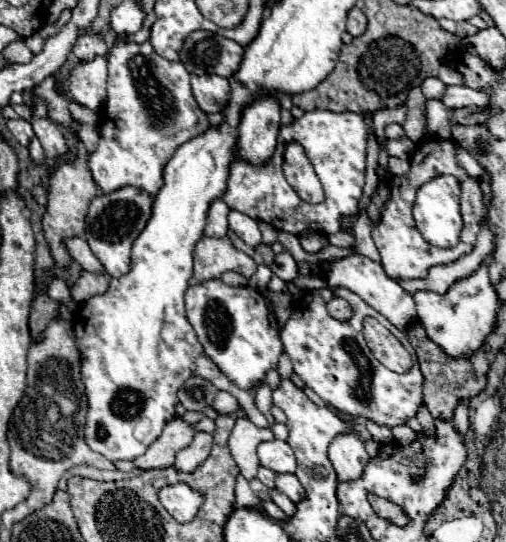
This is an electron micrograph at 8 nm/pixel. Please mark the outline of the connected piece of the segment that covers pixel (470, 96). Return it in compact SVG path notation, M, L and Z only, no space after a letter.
M448 86L446 94L442 96L444 106L448 106L450 110L458 110L464 106L483 106L489 100L489 94L479 90L466 90L466 86Z

